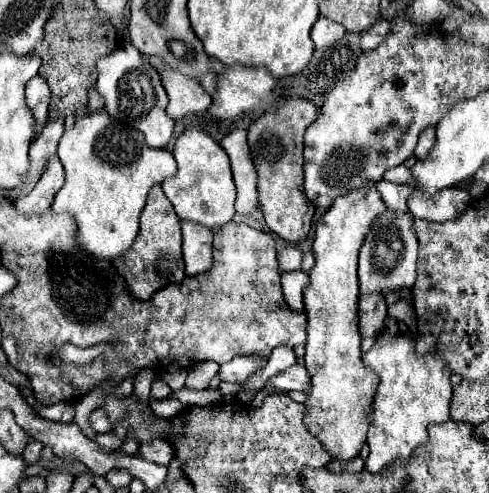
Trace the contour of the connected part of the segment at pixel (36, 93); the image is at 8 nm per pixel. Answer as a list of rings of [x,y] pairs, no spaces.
[[[39,75],[27,83],[25,97],[27,97],[27,105],[35,117],[35,123],[47,123],[51,91],[49,91],[49,85],[45,81],[41,81]]]

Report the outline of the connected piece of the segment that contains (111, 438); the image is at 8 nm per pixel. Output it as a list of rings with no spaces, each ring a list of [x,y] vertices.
[[[105,433],[105,435],[97,435],[97,439],[95,439],[103,449],[107,449],[107,451],[119,451],[121,449],[121,445],[123,445],[123,441],[115,435],[115,433]]]

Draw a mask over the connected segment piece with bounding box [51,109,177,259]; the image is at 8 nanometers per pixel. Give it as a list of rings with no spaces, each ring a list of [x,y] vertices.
[[[99,109],[87,113],[85,117],[79,117],[77,123],[65,131],[65,135],[59,141],[59,159],[65,167],[65,185],[55,195],[51,209],[59,213],[73,213],[79,227],[77,229],[79,245],[101,259],[121,257],[133,245],[133,239],[139,229],[139,215],[145,207],[149,189],[155,183],[161,183],[165,177],[175,175],[177,171],[171,151],[147,147],[141,131],[115,121],[107,113],[107,109]]]

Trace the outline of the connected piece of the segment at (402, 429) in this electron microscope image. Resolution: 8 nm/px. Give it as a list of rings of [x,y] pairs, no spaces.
[[[377,335],[375,345],[363,355],[363,363],[371,367],[381,383],[377,387],[375,399],[373,399],[373,419],[371,427],[367,433],[367,443],[369,443],[369,457],[365,461],[365,469],[371,473],[379,473],[387,463],[395,459],[409,459],[413,457],[413,451],[427,441],[427,425],[429,423],[445,423],[449,421],[449,405],[451,405],[451,395],[453,395],[453,385],[451,385],[451,369],[439,355],[427,355],[419,357],[413,349],[413,341],[405,335]]]

